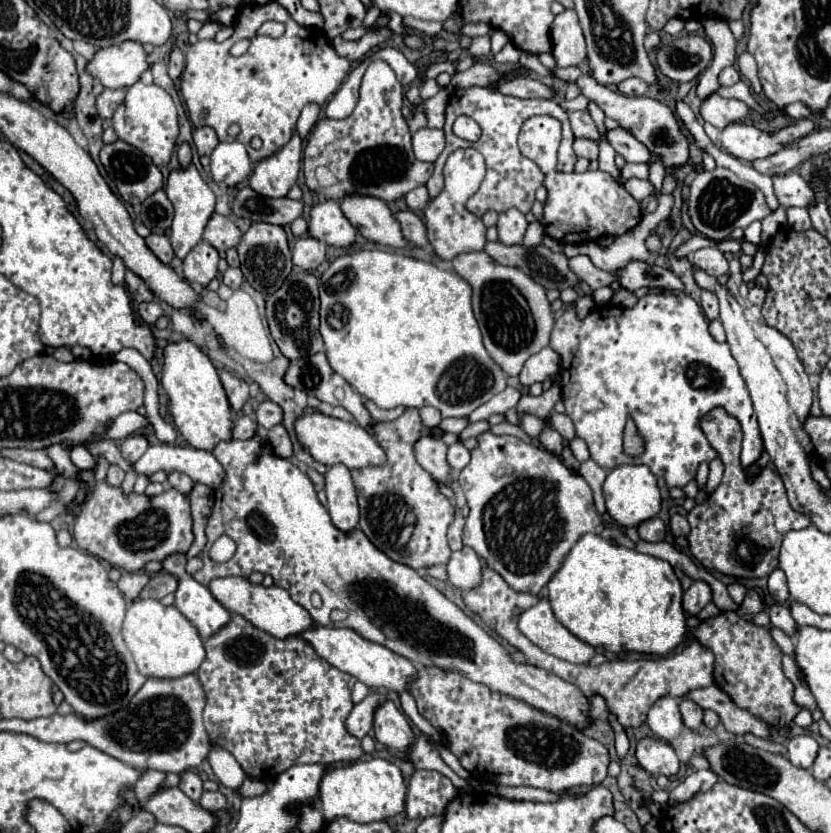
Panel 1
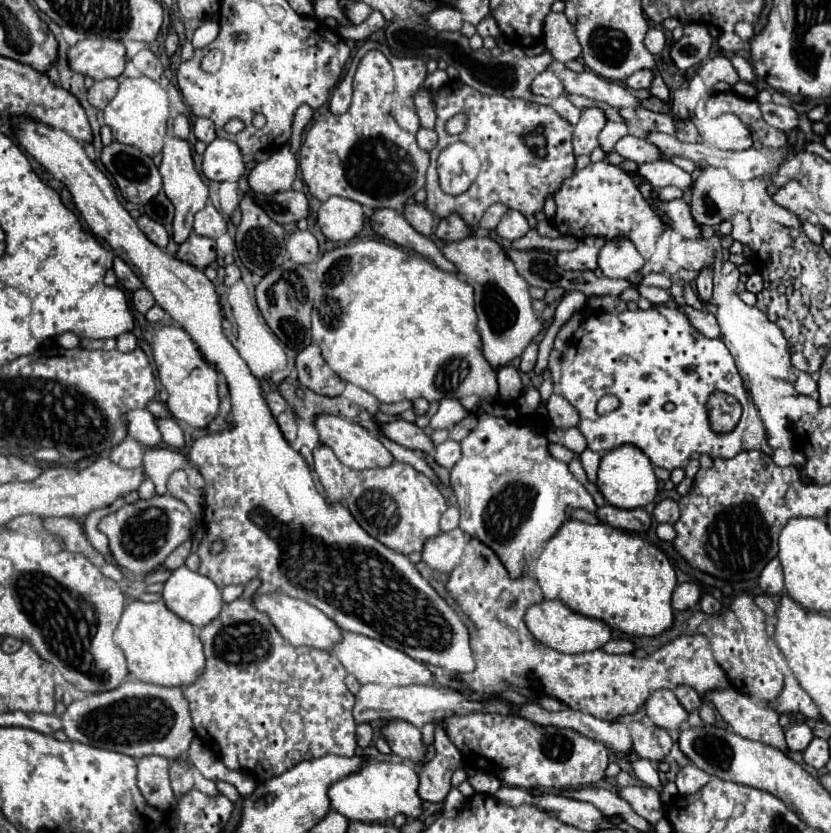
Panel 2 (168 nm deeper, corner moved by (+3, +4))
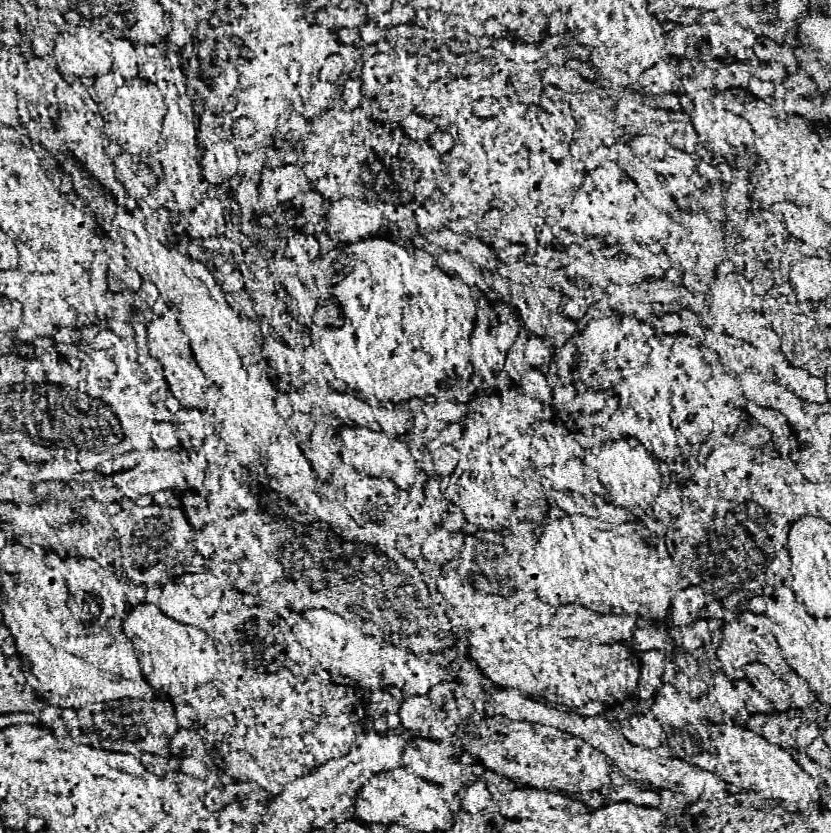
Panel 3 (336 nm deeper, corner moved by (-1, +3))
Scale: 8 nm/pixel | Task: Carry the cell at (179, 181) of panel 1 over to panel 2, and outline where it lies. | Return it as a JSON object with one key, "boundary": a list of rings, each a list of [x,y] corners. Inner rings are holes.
{"boundary":[[[167,135],[165,147],[163,147],[163,161],[159,165],[161,177],[163,177],[163,191],[175,205],[175,219],[173,219],[173,241],[177,245],[185,243],[187,237],[193,231],[193,217],[197,211],[201,211],[209,199],[207,185],[201,181],[201,175],[195,169],[195,163],[191,159],[191,147],[187,141],[181,141],[173,135]]]}

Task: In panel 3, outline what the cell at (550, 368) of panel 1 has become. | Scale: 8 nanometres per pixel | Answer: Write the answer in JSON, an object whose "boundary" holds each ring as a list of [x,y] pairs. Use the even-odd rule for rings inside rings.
{"boundary":[[[529,336],[529,340],[525,342],[525,364],[539,366],[547,354],[549,354],[549,348],[545,346],[545,342],[539,336]]]}

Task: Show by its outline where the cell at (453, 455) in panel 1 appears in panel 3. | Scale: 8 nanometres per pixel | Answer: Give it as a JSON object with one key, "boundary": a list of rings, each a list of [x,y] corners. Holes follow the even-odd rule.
{"boundary":[[[443,444],[437,450],[431,450],[433,470],[439,476],[447,476],[453,470],[453,466],[457,464],[457,458],[459,458],[459,454],[457,454],[457,450],[451,444]]]}

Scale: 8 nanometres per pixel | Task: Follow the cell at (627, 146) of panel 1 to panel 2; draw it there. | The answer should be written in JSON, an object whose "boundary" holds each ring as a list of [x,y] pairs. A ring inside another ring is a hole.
{"boundary":[[[625,135],[617,141],[615,145],[615,151],[623,157],[623,159],[629,159],[629,161],[635,161],[635,163],[645,163],[645,161],[657,161],[661,157],[659,149],[649,143],[647,139],[639,139],[639,137],[633,137],[633,135]]]}

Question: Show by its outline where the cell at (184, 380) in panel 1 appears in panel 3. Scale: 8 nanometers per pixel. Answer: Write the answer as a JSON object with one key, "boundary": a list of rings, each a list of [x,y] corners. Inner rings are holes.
{"boundary":[[[163,314],[163,316],[153,318],[153,322],[147,326],[147,340],[149,340],[147,342],[149,354],[153,358],[157,358],[157,362],[161,362],[167,390],[181,402],[181,408],[201,408],[207,414],[213,414],[221,392],[219,392],[217,384],[213,380],[209,380],[207,376],[203,376],[201,370],[197,368],[193,354],[191,354],[191,348],[189,348],[189,342],[181,334],[175,316]]]}

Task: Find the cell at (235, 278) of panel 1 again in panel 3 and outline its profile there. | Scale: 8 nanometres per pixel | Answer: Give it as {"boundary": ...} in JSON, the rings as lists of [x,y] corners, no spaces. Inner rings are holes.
{"boundary":[[[235,268],[229,276],[225,276],[221,288],[223,288],[223,292],[241,292],[241,290],[243,290],[243,284],[245,284],[245,278],[243,278],[241,272]]]}

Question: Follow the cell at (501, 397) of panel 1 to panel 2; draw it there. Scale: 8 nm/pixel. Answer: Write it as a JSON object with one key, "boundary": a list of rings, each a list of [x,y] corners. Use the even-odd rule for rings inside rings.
{"boundary":[[[445,399],[439,403],[439,411],[431,417],[431,427],[433,429],[449,429],[449,427],[461,423],[467,415],[469,415],[469,411],[459,401]]]}

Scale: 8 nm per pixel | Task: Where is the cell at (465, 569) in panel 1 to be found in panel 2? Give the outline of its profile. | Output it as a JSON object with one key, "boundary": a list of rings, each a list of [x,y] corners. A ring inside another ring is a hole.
{"boundary":[[[453,529],[449,533],[439,533],[433,541],[425,543],[423,549],[423,561],[441,573],[451,573],[467,547],[467,537],[461,529]]]}

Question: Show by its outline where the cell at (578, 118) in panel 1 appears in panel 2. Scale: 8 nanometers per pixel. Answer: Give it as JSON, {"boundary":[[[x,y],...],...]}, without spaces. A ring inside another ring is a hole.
{"boundary":[[[563,93],[561,97],[557,97],[557,101],[553,101],[553,105],[551,105],[563,119],[567,119],[571,125],[575,125],[577,121],[579,121],[579,117],[581,117],[581,111],[567,99],[567,93]]]}

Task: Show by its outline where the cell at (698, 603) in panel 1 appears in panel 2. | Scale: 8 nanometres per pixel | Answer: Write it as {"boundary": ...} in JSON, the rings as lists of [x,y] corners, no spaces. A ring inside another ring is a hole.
{"boundary":[[[683,583],[677,585],[672,595],[672,607],[675,611],[693,609],[701,599],[701,589],[697,583]]]}

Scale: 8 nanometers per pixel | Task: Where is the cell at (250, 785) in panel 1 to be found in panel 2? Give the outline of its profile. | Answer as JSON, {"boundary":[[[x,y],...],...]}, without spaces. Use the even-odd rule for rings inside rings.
{"boundary":[[[193,769],[193,777],[195,777],[195,787],[201,791],[201,793],[205,793],[205,795],[211,795],[211,797],[215,797],[215,795],[219,795],[219,791],[217,791],[217,787],[215,787],[215,783],[213,781],[209,781],[209,779],[205,779],[197,769]]]}

